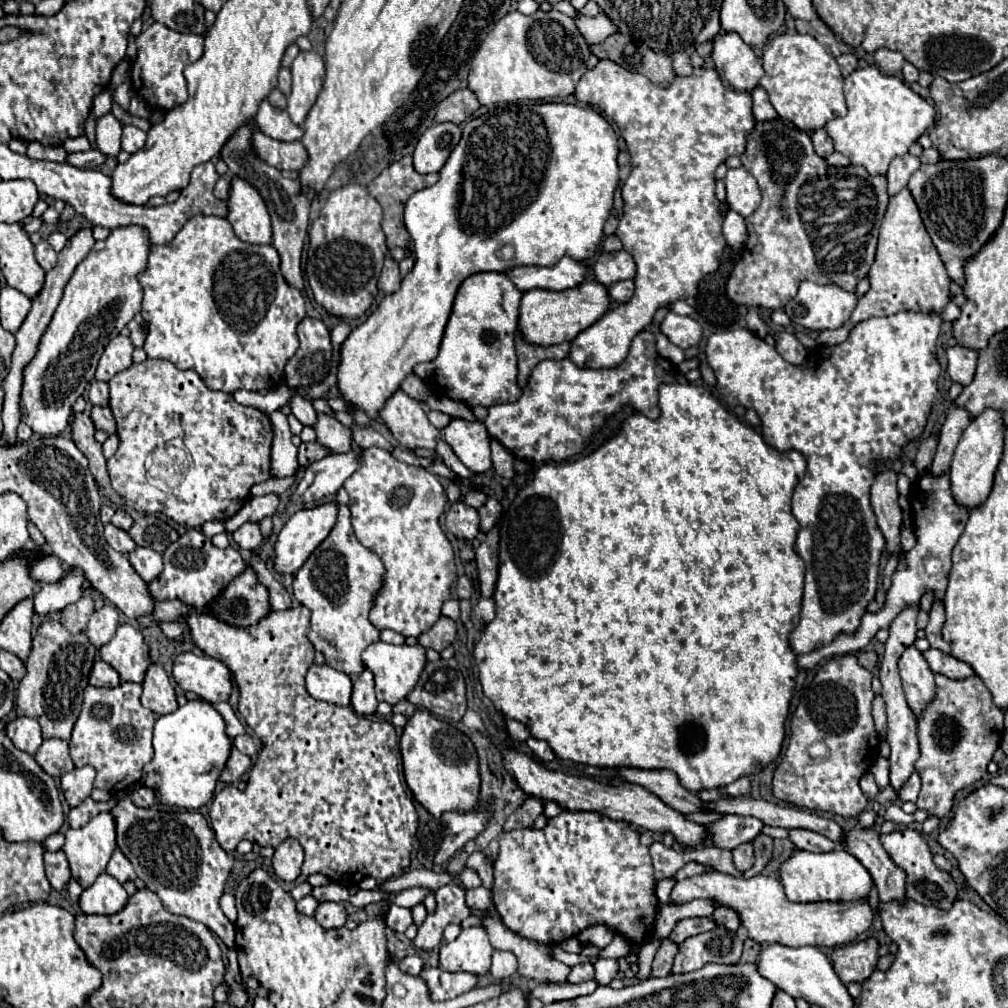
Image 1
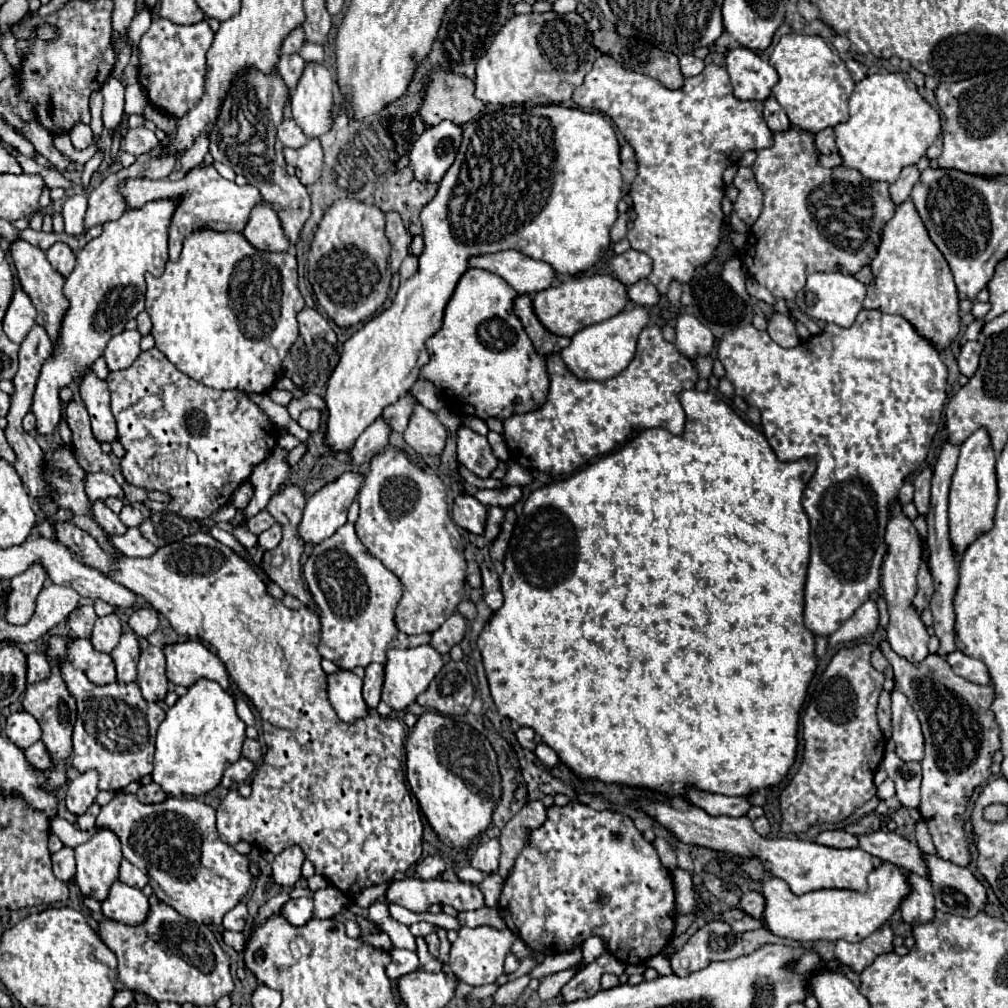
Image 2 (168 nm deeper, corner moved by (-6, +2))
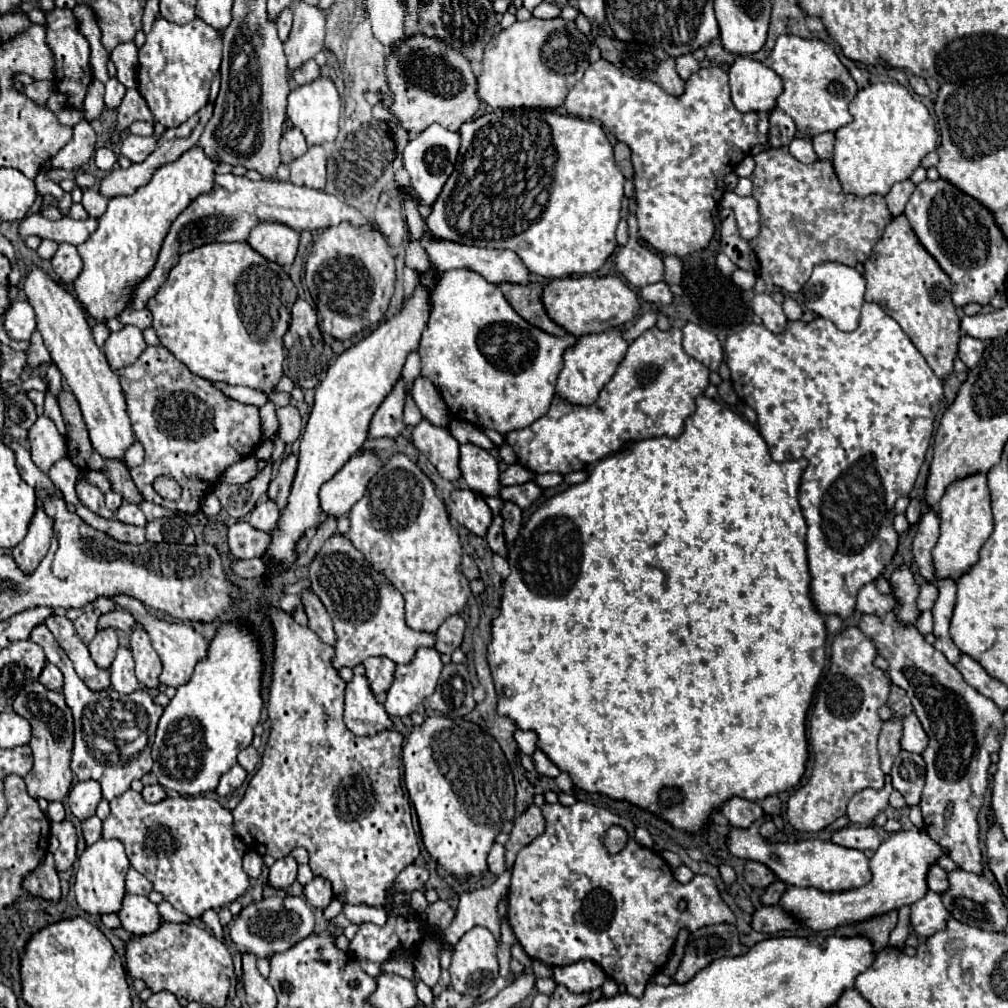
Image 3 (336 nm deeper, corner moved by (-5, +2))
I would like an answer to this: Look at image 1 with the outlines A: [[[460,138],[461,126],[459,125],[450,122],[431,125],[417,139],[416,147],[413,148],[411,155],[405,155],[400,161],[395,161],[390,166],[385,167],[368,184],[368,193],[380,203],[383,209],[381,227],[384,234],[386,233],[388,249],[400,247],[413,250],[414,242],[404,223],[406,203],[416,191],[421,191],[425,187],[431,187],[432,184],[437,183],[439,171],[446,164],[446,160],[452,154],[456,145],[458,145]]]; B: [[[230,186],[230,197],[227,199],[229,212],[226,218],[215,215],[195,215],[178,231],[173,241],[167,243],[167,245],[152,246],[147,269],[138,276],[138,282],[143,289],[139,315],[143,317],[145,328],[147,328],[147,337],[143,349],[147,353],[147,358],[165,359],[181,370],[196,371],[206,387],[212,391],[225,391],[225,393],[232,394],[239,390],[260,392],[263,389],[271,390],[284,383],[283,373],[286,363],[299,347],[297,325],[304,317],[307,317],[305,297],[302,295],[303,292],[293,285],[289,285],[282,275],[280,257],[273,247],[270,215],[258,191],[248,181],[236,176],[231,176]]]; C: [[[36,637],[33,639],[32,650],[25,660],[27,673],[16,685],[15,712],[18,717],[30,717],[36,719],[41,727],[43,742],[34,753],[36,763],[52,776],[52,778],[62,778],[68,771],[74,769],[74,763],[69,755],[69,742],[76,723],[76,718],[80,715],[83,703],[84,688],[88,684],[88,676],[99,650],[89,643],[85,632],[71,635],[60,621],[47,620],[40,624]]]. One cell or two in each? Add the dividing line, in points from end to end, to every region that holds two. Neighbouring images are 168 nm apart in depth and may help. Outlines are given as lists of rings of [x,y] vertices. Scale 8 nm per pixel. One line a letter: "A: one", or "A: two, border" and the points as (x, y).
A: two, border (411, 155), (413, 168), (417, 172), (421, 174), (438, 174)
B: two, border (224, 218), (233, 232), (242, 241), (272, 245)
C: two, border (43, 740), (54, 737), (68, 742)

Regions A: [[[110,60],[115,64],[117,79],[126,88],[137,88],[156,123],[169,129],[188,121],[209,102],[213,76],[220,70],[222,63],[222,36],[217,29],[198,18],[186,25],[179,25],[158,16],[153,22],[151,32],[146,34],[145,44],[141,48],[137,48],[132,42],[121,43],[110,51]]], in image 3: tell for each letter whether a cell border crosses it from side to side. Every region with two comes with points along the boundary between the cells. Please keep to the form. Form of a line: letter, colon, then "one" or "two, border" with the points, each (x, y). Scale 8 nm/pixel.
A: two, border (138, 48), (138, 68), (137, 87)

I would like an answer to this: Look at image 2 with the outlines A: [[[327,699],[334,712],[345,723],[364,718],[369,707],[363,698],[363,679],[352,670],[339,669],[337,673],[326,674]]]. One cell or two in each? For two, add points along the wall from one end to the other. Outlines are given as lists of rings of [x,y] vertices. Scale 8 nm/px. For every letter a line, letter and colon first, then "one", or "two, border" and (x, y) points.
A: one

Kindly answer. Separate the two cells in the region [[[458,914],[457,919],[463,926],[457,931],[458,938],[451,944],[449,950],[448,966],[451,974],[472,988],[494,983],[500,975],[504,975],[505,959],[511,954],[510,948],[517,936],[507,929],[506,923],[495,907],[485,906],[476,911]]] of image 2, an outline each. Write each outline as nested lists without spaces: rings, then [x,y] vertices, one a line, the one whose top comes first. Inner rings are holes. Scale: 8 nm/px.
[[[482,907],[481,909],[476,909],[476,911],[459,912],[457,919],[465,927],[482,927],[487,925],[487,927],[494,927],[494,929],[503,930],[506,929],[506,923],[500,917],[497,908],[495,907]]]
[[[465,927],[458,931],[458,938],[451,944],[449,950],[449,968],[451,974],[459,981],[464,981],[471,987],[494,983],[500,975],[504,975],[506,957],[511,954],[510,948],[517,936],[509,929],[498,930],[494,927]]]

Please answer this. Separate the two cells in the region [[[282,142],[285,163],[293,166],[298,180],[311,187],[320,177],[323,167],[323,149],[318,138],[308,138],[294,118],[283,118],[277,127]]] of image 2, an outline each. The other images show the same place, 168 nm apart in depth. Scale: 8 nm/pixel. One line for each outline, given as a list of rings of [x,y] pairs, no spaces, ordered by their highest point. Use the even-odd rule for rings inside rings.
[[[283,118],[280,125],[277,127],[277,137],[282,142],[283,147],[290,147],[293,149],[302,148],[306,145],[308,137],[304,135],[302,129],[296,124],[294,118]]]
[[[309,138],[302,148],[283,147],[285,163],[293,166],[298,180],[311,187],[320,177],[323,167],[323,151],[318,138]]]

